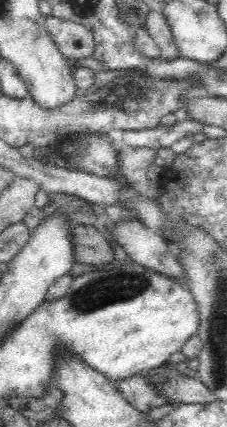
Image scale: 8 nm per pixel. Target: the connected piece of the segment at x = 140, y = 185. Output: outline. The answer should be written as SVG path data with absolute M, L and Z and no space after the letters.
M125 147L119 150L120 174L130 183L130 186L140 195L156 198L160 188L150 183L147 177L148 167L156 159L155 149L148 147Z

